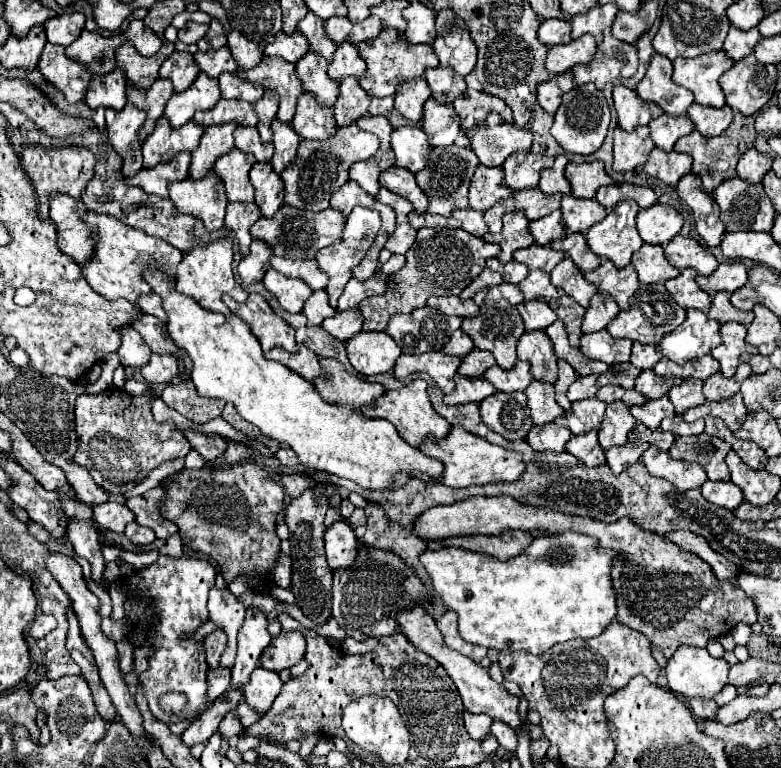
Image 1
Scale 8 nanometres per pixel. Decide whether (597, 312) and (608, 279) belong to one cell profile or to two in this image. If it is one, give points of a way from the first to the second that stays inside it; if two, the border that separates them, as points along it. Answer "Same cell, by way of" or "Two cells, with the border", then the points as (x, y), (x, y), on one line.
Two cells, with the border (599, 291), (607, 292), (608, 294), (610, 294), (610, 296), (612, 296), (612, 298), (618, 303), (618, 306), (620, 307), (621, 311)

